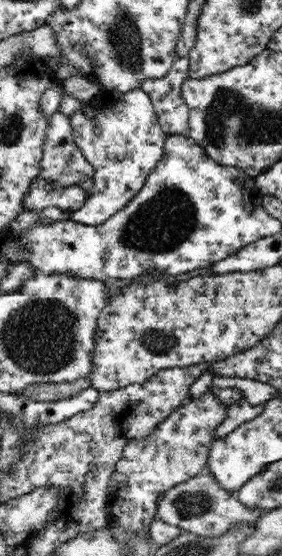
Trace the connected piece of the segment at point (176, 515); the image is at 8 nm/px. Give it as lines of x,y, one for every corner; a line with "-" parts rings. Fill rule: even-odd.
206,471
187,479
187,482
175,484
165,492
161,492
156,504
157,517
161,517
163,522
171,524
171,526
178,526
185,531
194,532
197,536
225,535
233,524
241,522
254,524
260,511
245,507
245,504
241,503
234,494
219,487
215,477

